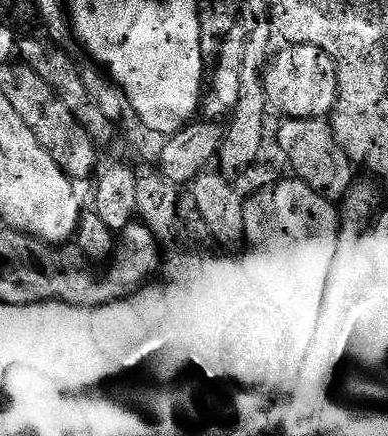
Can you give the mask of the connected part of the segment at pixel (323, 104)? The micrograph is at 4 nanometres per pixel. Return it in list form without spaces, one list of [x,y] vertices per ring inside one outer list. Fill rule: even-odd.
[[[291,44],[282,49],[269,60],[263,72],[268,107],[291,120],[328,117],[337,101],[337,71],[333,59],[323,54],[323,50],[306,44]]]

